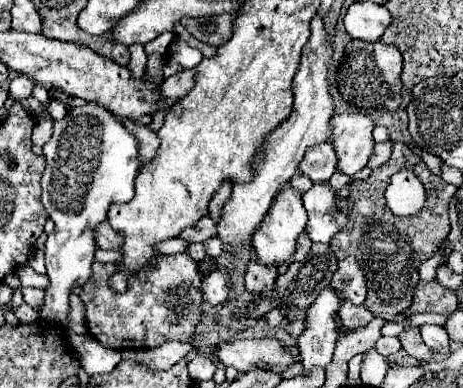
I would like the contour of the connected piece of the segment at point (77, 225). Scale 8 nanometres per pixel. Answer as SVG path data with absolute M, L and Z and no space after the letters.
M85 102L79 108L73 108L63 120L57 120L53 126L51 138L43 144L45 172L41 178L41 202L55 222L55 230L47 236L45 242L45 266L49 276L49 288L45 290L45 304L39 316L43 320L55 322L61 328L69 328L69 292L75 286L83 286L91 276L93 254L97 250L93 240L95 224L107 218L107 208L113 202L127 202L135 196L135 178L139 174L139 140L133 132L129 132L115 114L111 114L105 106L97 102Z

